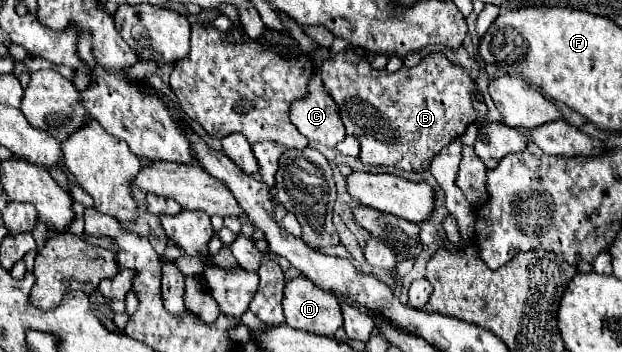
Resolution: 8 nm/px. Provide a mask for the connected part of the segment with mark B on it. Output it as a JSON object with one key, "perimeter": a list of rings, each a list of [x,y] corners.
{"perimeter":[[[346,50],[346,52],[330,54],[330,58],[322,62],[320,76],[340,108],[340,118],[346,126],[346,134],[354,134],[360,140],[360,160],[364,164],[394,166],[408,172],[428,170],[432,158],[444,146],[460,138],[466,126],[476,120],[474,100],[484,100],[470,72],[450,62],[442,52],[428,54],[414,68],[402,66],[396,72],[386,72],[386,70],[374,70],[366,58],[360,58],[358,54]]]}

